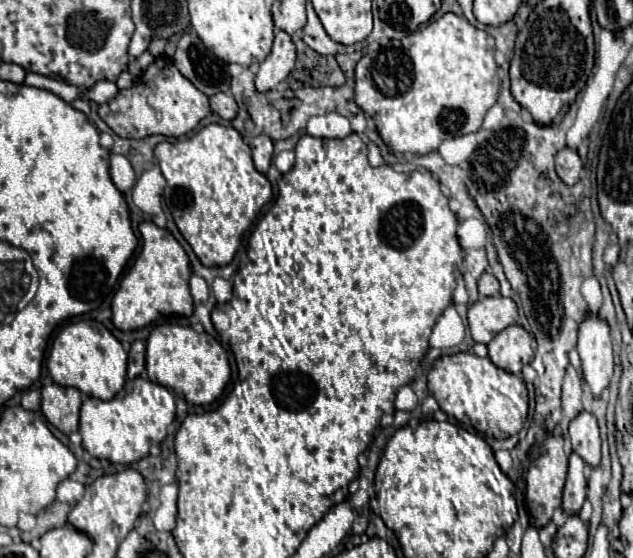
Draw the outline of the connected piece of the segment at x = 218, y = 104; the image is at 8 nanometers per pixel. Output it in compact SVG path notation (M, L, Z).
M216 93L210 97L210 109L214 113L218 113L222 119L228 119L232 121L238 113L238 105L234 101L232 95L226 95L226 93Z

